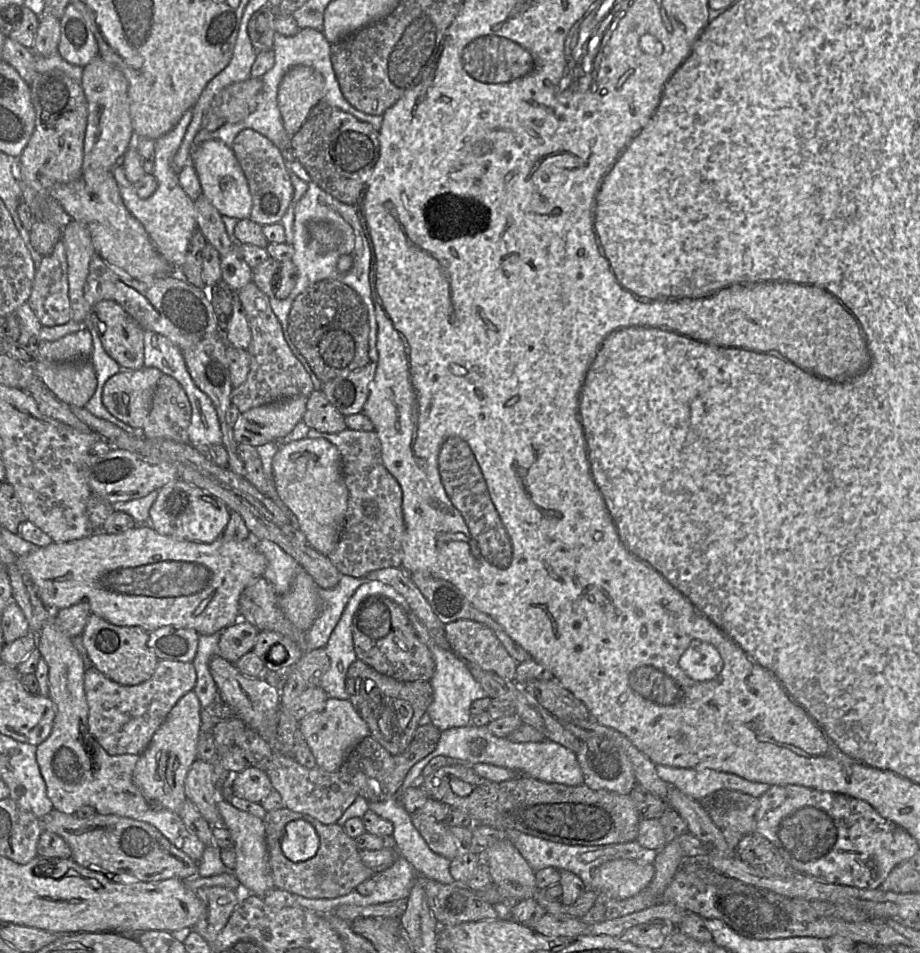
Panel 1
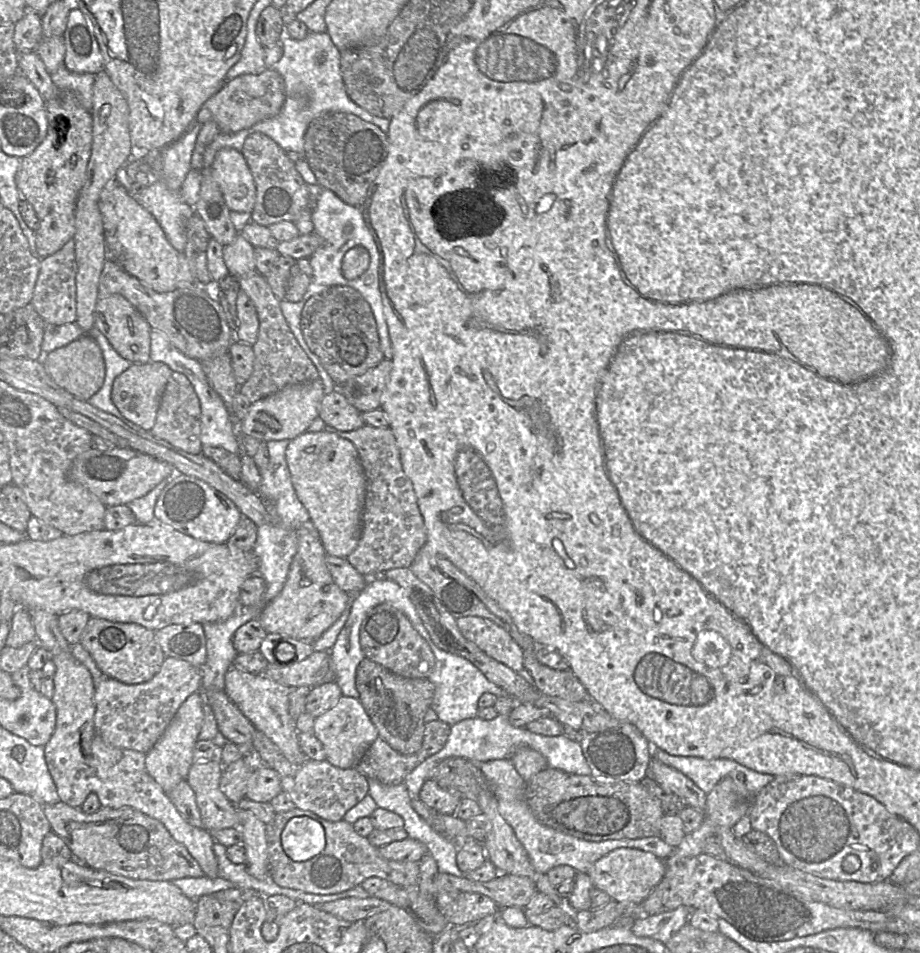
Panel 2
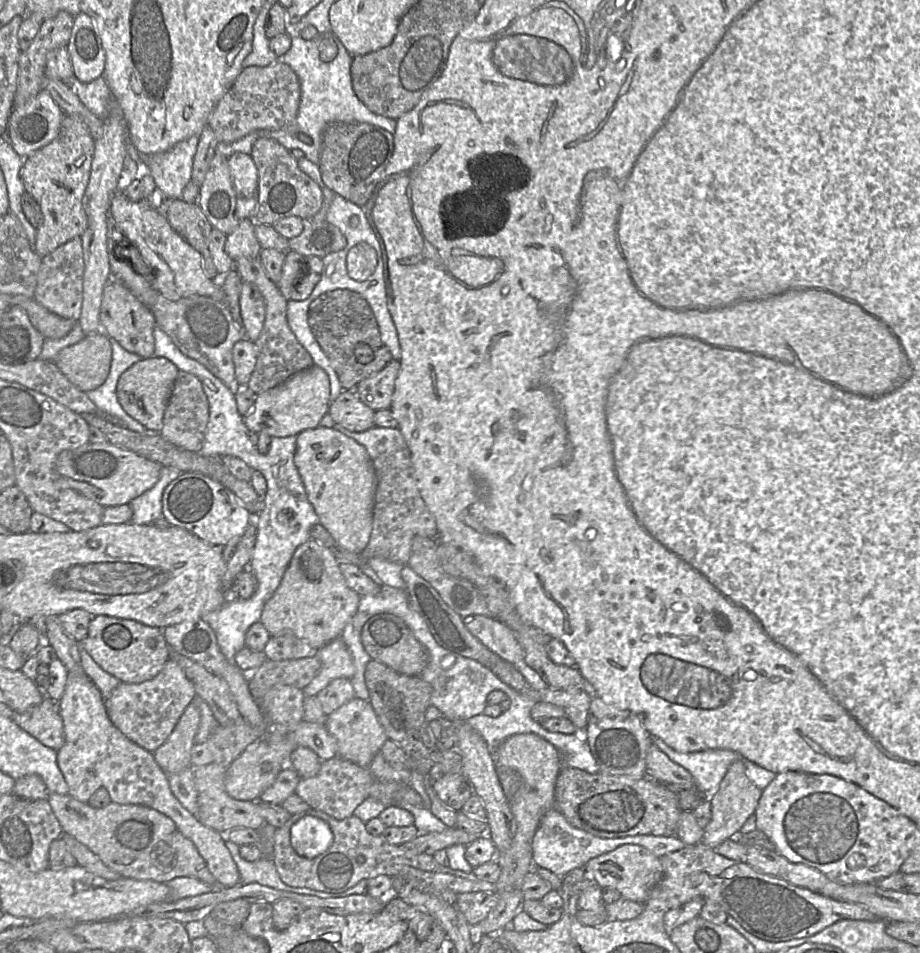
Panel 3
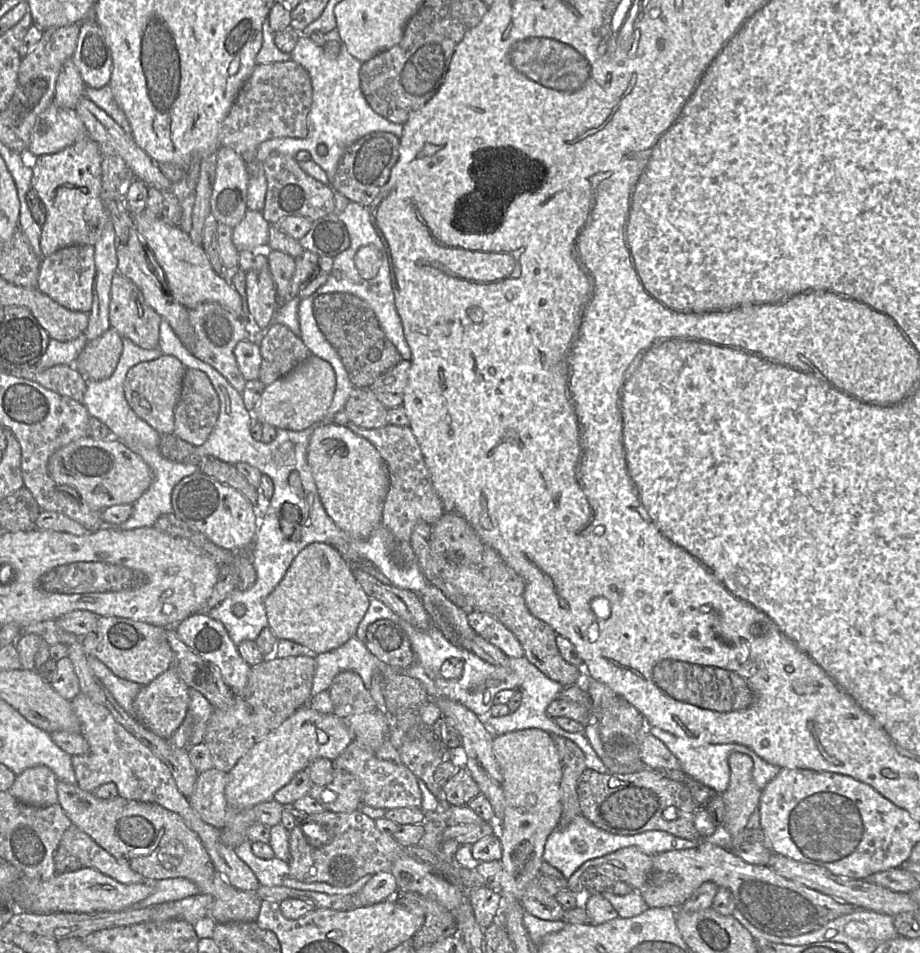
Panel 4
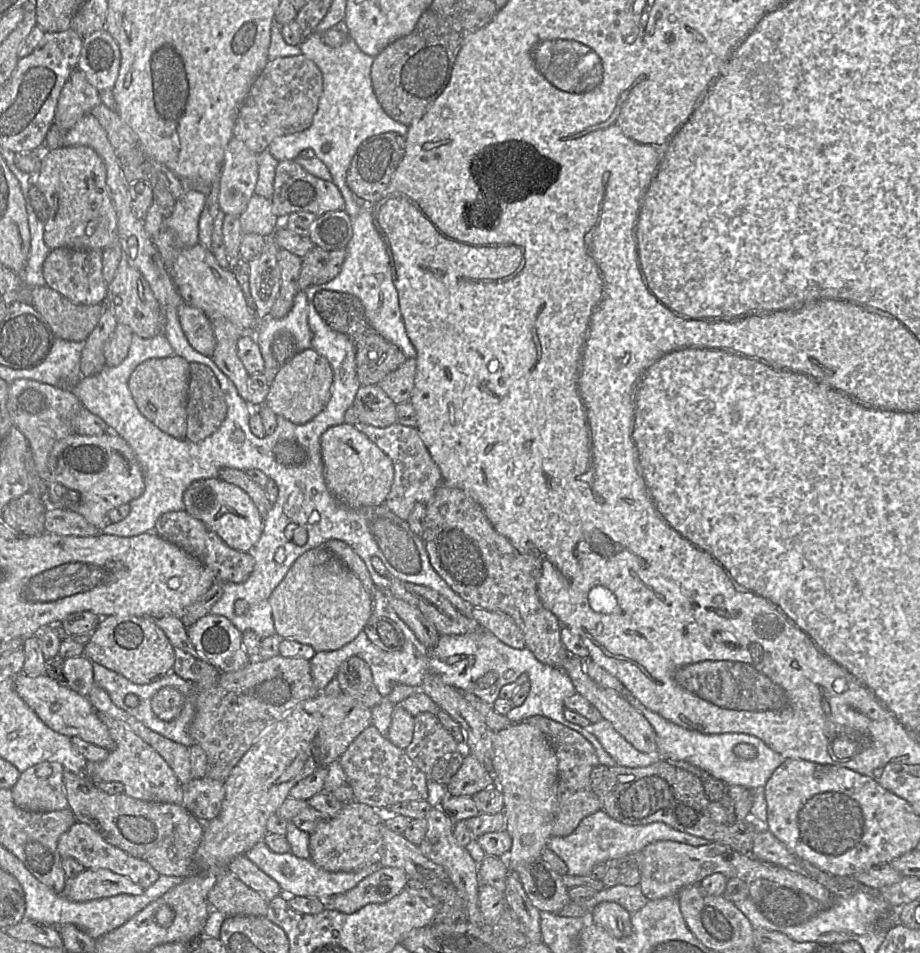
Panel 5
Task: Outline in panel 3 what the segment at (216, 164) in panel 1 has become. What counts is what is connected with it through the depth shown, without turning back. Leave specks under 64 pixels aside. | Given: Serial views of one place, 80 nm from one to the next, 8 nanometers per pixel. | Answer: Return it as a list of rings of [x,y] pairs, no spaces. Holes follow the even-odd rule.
[[[235,152],[228,157],[228,166],[238,197],[256,196],[258,171],[251,156]]]

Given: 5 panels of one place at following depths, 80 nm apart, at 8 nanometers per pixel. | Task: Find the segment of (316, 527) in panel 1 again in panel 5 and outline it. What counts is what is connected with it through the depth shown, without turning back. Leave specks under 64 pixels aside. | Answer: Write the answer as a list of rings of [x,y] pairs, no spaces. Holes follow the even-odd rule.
[[[352,424],[328,428],[320,438],[326,485],[342,504],[358,508],[385,503],[394,479],[392,460]]]

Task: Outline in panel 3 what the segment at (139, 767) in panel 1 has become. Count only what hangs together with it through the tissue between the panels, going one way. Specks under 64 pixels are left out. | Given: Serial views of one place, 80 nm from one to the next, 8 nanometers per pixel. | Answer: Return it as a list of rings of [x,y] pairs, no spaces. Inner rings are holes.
[[[193,700],[167,740],[153,752],[155,761],[167,775],[191,766],[191,751],[200,720],[200,708]]]

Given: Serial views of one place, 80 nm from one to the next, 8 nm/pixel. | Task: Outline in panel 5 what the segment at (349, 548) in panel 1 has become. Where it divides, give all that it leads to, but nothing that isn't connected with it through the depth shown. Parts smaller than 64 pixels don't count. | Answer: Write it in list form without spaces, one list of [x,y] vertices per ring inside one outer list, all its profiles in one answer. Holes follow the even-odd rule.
[[[361,422],[355,423],[354,426],[364,433],[392,460],[394,479],[385,504],[399,518],[408,521],[416,504],[428,504],[437,488],[442,484],[441,471],[432,459],[417,428],[398,423],[385,428],[375,427]]]

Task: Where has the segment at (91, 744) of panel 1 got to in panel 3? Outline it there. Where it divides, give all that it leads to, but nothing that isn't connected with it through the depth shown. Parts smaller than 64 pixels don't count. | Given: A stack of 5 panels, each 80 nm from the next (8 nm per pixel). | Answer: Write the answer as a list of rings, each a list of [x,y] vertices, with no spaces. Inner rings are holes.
[[[68,672],[64,693],[57,702],[64,730],[64,744],[57,750],[57,764],[68,785],[68,794],[87,803],[97,789],[106,788],[112,802],[143,805],[159,811],[171,818],[178,830],[194,843],[220,886],[241,884],[225,834],[203,825],[183,807],[172,793],[168,775],[155,761],[153,752],[131,741],[112,723],[104,699],[86,674]]]

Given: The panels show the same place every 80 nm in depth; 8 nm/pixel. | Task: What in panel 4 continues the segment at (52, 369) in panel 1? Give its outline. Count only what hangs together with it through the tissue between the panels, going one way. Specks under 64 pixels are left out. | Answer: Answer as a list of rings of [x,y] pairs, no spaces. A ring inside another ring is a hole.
[[[110,328],[86,344],[73,367],[86,382],[105,380],[115,371],[122,351],[123,338]]]

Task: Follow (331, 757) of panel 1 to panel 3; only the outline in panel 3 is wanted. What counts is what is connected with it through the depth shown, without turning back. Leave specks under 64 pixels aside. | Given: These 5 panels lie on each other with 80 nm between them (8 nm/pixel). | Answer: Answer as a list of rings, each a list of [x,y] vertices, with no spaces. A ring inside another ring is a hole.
[[[353,698],[329,714],[324,725],[337,741],[337,756],[360,767],[368,768],[373,758],[388,740],[370,702],[359,698]]]

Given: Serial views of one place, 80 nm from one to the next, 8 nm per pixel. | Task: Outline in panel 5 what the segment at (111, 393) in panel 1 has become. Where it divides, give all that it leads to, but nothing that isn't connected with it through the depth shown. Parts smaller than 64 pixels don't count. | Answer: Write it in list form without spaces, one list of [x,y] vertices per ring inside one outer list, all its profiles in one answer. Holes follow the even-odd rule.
[[[174,355],[150,359],[132,372],[128,386],[141,414],[166,434],[185,439],[187,431],[187,390],[191,364]]]

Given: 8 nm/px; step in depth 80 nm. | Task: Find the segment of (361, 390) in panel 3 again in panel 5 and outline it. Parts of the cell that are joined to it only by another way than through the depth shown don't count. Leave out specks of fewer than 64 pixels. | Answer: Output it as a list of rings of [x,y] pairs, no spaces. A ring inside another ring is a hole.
[[[408,358],[399,368],[384,377],[378,385],[395,404],[409,402],[416,375],[416,360]]]

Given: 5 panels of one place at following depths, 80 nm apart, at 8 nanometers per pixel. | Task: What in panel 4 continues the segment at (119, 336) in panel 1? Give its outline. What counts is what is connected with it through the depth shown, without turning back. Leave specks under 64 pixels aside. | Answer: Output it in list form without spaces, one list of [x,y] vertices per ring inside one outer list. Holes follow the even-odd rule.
[[[120,273],[114,275],[111,284],[109,322],[122,338],[129,339],[138,347],[146,350],[158,347],[161,316],[148,305],[138,287]]]

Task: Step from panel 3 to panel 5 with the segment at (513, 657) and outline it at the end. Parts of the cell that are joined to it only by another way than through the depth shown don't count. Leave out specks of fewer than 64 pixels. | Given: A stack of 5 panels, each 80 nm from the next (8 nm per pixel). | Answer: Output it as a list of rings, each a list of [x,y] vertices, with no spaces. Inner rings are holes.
[[[474,608],[472,617],[504,644],[514,649],[525,648],[523,632],[510,616],[501,612]]]

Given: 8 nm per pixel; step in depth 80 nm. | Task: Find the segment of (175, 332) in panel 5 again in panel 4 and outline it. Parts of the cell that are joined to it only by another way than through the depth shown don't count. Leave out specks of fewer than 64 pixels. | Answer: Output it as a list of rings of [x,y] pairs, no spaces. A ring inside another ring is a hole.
[[[162,320],[160,324],[158,348],[163,354],[177,358],[186,369],[197,369],[204,372],[215,388],[213,382],[214,376],[203,368],[203,364],[208,368],[209,365],[192,354],[192,352],[181,342],[166,320]]]

